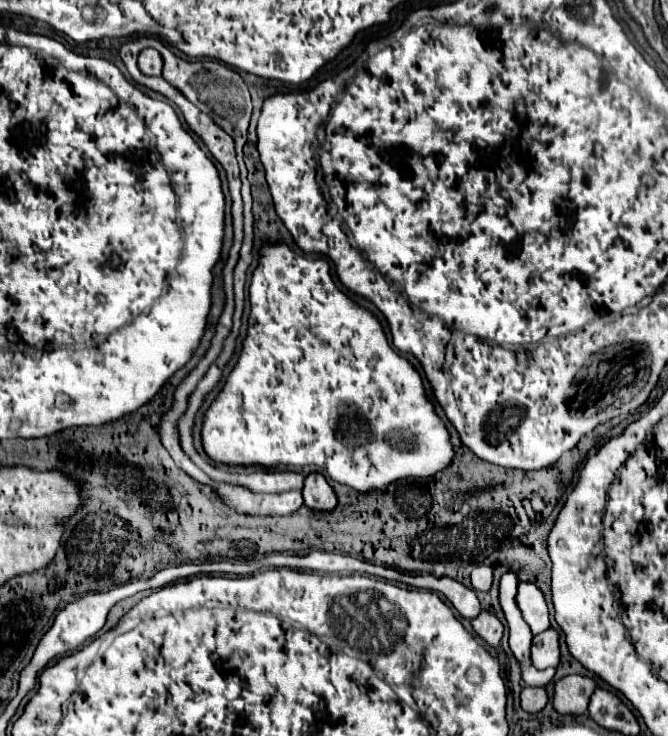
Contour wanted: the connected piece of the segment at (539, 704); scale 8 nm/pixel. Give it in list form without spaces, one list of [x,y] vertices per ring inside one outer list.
[[[525,687],[521,691],[521,707],[527,713],[541,711],[547,705],[547,701],[549,701],[549,697],[547,697],[545,687]]]

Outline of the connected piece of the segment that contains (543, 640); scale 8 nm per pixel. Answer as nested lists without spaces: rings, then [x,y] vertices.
[[[549,627],[547,631],[533,637],[531,659],[537,669],[557,667],[557,663],[559,663],[559,633],[553,627]]]

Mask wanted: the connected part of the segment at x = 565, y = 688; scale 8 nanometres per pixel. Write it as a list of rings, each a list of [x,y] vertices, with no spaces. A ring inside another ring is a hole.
[[[567,675],[555,683],[553,705],[559,713],[581,715],[587,711],[589,699],[595,689],[597,689],[597,683],[593,677]]]

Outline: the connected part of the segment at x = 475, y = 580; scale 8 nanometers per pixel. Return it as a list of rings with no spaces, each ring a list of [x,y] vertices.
[[[479,565],[471,573],[471,583],[477,591],[489,591],[493,585],[493,569],[489,565]]]

